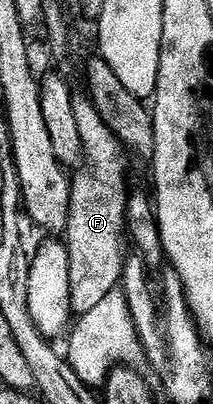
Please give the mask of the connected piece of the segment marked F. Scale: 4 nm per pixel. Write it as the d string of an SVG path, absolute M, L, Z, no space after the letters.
M89 97L75 98L74 108L76 109L76 126L78 126L80 141L82 142L82 162L72 175L70 185L70 220L66 222L64 242L66 244L66 252L70 255L68 257L70 309L73 314L79 316L97 306L108 293L119 288L125 266L128 262L128 254L126 255L126 247L128 249L128 236L126 233L126 201L128 198L128 186L126 187L126 159L128 160L128 152L126 148L122 146L122 142L112 133L112 129L108 129L108 125L104 125L100 113L94 108L94 103Z

